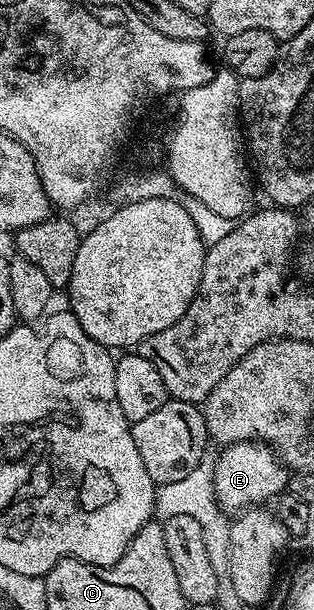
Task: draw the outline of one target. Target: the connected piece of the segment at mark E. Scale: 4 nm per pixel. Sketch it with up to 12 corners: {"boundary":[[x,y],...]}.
{"boundary":[[258,440],[214,457],[215,501],[238,514],[286,493],[289,470]]}

